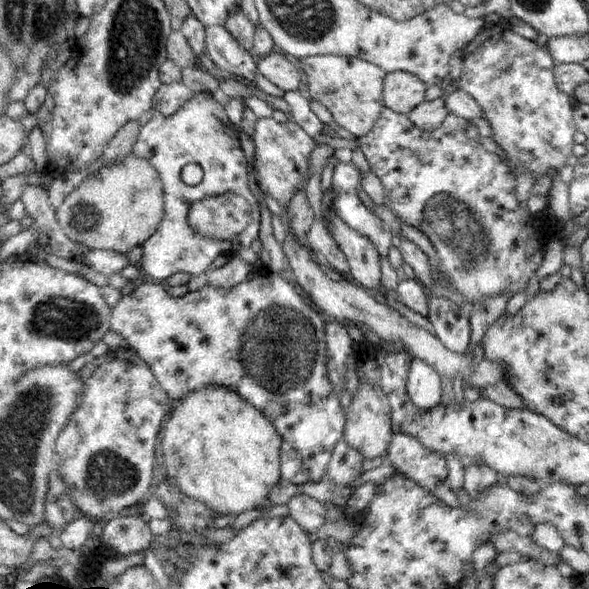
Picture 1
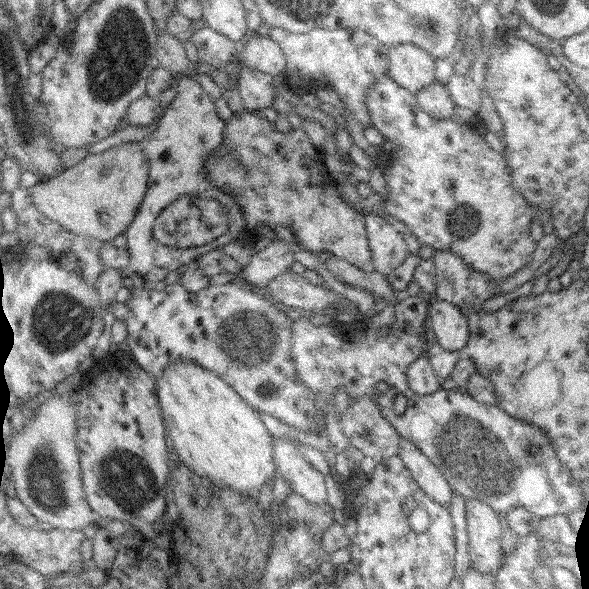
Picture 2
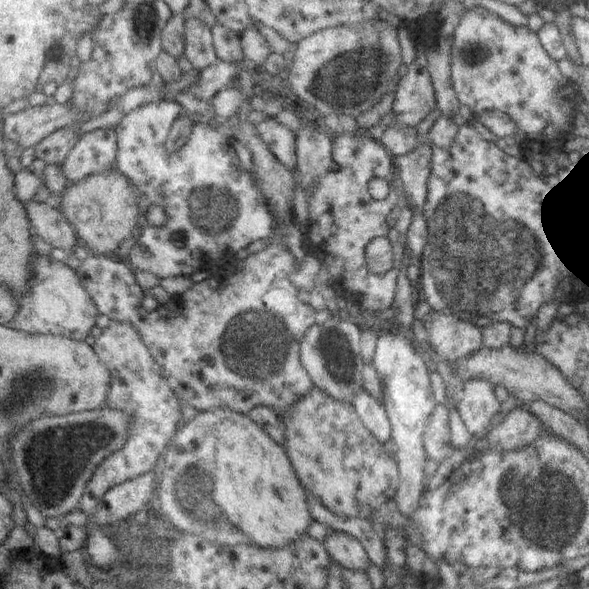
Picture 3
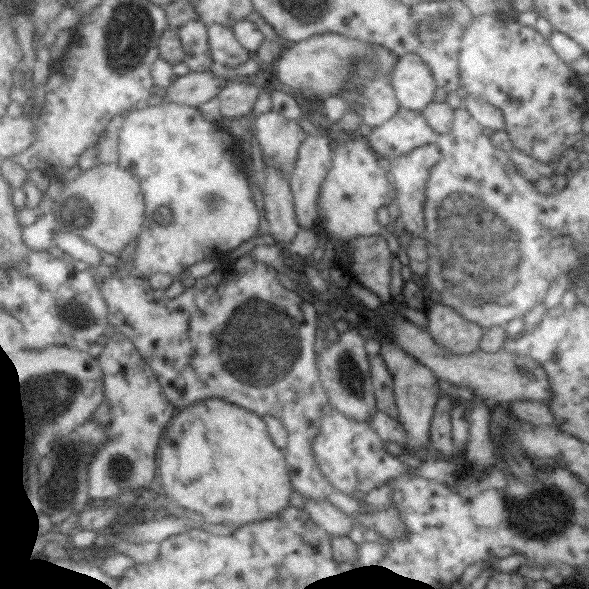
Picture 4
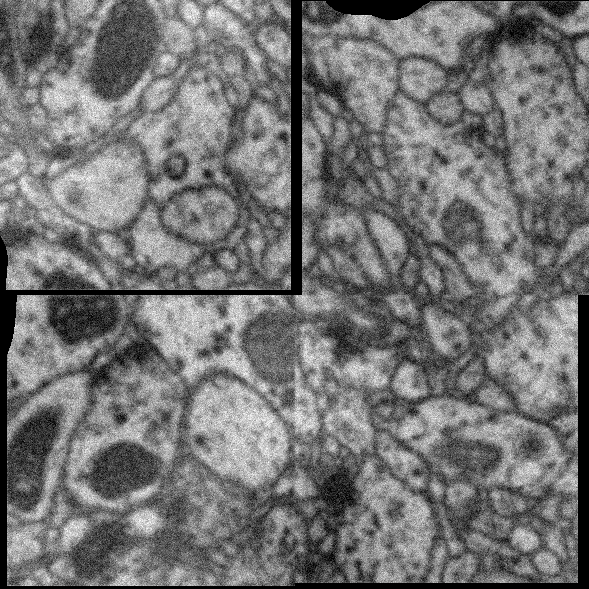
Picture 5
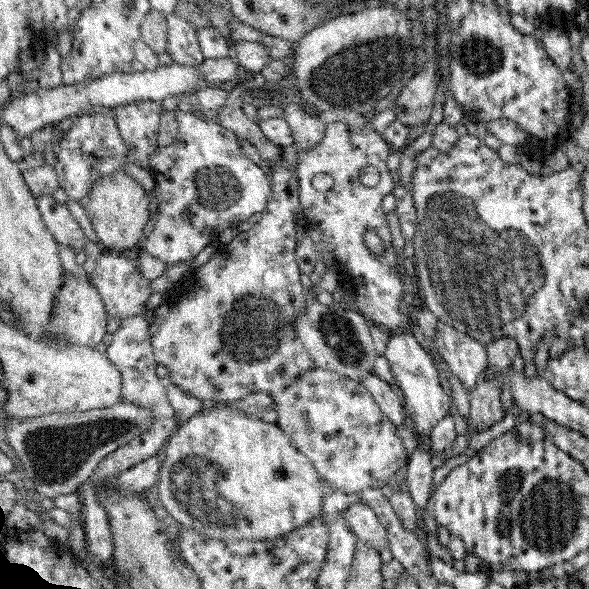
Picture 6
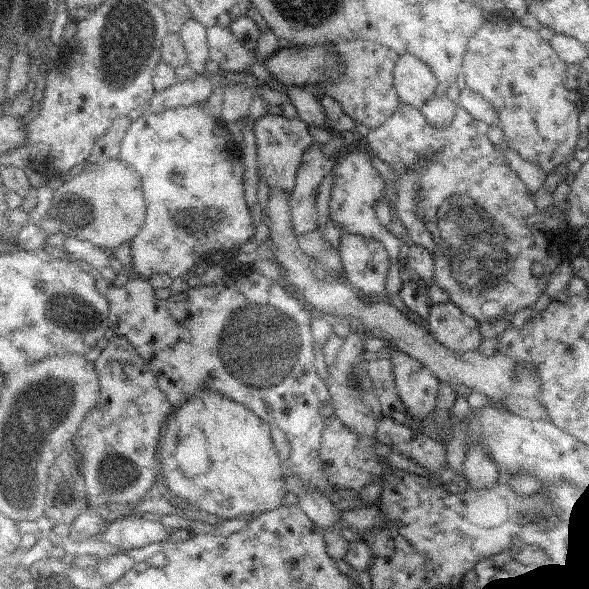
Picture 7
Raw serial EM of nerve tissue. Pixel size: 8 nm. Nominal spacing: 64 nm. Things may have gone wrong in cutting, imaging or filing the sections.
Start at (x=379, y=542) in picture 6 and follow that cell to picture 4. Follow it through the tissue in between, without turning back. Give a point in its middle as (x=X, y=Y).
(x=336, y=524)

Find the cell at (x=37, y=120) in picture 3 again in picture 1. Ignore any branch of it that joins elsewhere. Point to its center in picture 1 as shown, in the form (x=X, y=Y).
(x=7, y=136)

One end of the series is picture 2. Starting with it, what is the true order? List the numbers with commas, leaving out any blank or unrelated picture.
2, 5, 1, 7, 4, 3, 6

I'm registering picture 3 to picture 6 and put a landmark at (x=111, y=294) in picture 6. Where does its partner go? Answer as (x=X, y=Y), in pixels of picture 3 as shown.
(x=95, y=290)

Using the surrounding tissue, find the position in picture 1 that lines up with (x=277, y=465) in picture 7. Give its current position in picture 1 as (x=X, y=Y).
(x=279, y=472)

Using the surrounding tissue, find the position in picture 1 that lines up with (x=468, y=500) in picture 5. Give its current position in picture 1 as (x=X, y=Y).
(x=490, y=500)

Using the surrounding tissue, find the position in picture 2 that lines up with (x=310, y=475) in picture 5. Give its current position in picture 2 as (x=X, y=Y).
(x=325, y=482)

